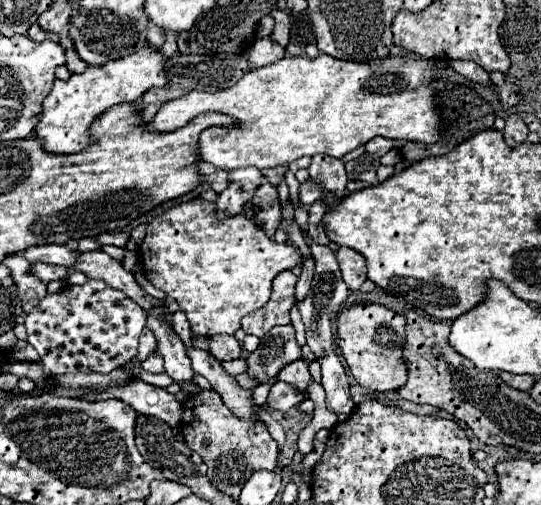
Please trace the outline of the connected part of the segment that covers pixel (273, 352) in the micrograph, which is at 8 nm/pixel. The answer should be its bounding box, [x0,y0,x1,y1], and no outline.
[247,325,301,383]

